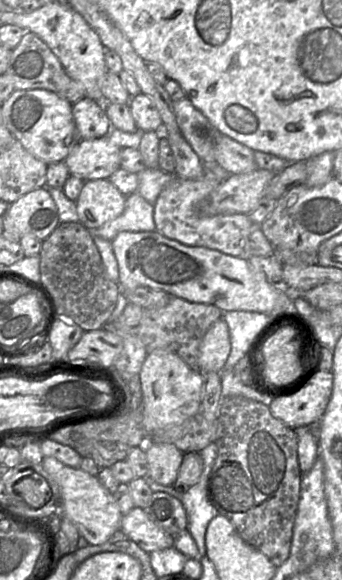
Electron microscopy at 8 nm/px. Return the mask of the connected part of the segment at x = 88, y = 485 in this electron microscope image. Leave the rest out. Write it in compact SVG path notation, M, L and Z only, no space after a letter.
M44 457L43 468L52 476L59 486L61 502L61 519L68 518L78 529L89 545L105 543L116 531L120 530L123 514L121 513L112 493L98 480L80 468L71 468L54 457Z

